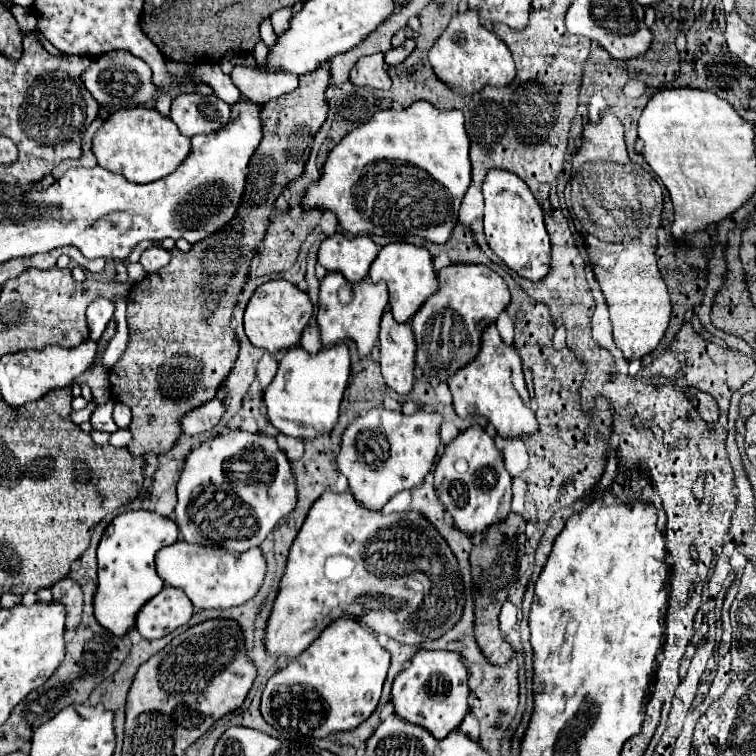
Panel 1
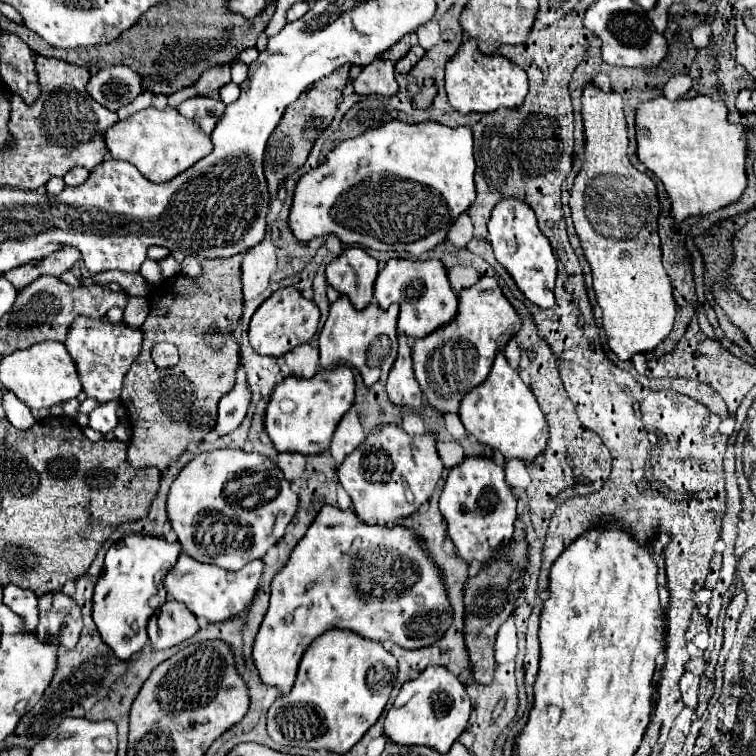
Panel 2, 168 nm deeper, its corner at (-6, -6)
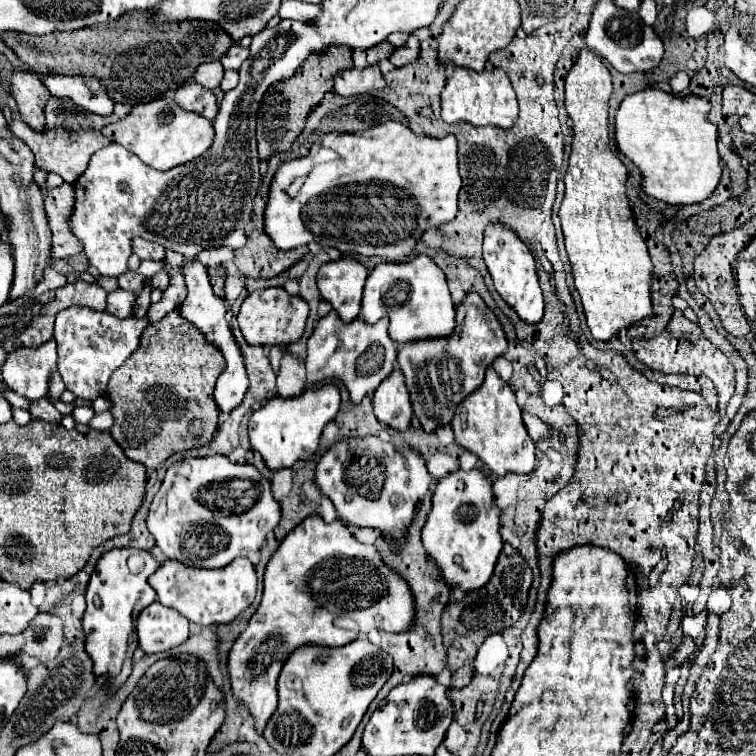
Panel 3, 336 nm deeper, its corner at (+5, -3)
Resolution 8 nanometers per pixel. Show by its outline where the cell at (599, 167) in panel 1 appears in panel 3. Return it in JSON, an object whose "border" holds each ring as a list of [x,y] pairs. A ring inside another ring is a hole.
{"border":[[[583,49],[577,63],[571,67],[565,79],[565,107],[573,121],[573,145],[569,167],[565,173],[565,197],[559,207],[559,219],[565,235],[565,249],[573,267],[575,287],[581,295],[587,325],[597,341],[609,343],[623,329],[639,325],[653,315],[651,303],[651,281],[653,263],[643,237],[639,235],[631,201],[627,199],[627,177],[629,171],[621,159],[609,147],[609,97],[611,97],[611,75],[603,61],[593,51]]]}

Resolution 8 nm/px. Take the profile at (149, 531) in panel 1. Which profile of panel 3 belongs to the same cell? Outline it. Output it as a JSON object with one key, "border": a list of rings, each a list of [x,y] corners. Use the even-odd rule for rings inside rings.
{"border":[[[115,547],[101,555],[97,561],[89,585],[87,585],[87,609],[83,615],[85,629],[85,651],[91,655],[97,675],[109,677],[109,691],[115,691],[131,673],[133,651],[137,649],[135,621],[139,613],[155,601],[155,589],[147,579],[159,569],[159,561],[151,551],[135,547]]]}

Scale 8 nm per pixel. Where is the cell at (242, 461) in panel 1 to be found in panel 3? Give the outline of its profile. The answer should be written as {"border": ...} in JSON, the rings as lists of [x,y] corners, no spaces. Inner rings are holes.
{"border":[[[207,455],[181,459],[167,469],[163,485],[151,503],[147,527],[167,559],[177,559],[191,567],[221,569],[233,559],[247,557],[251,551],[257,551],[263,545],[267,533],[277,527],[279,519],[281,505],[271,493],[271,483],[255,465],[231,463],[225,455]]]}

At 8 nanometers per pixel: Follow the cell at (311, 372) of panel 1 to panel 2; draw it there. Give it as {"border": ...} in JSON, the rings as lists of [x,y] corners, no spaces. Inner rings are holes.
{"border":[[[334,366],[332,370],[318,370],[310,380],[284,378],[272,392],[266,408],[264,426],[276,452],[322,454],[328,450],[332,434],[354,402],[354,374],[348,366]]]}

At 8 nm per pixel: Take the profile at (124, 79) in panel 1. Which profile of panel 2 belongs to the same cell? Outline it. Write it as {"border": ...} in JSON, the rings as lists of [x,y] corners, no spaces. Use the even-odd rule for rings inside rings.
{"border":[[[106,66],[90,76],[88,94],[104,108],[116,112],[142,94],[140,76],[128,66]]]}

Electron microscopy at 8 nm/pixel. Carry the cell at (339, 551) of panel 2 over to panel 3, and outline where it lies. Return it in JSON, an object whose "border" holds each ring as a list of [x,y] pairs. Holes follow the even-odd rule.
{"border":[[[309,515],[301,521],[279,545],[267,563],[265,571],[265,589],[261,605],[255,615],[249,619],[247,629],[235,641],[235,647],[229,653],[229,675],[233,695],[249,707],[257,729],[263,733],[265,723],[277,709],[277,677],[285,659],[293,649],[317,643],[327,647],[341,647],[355,641],[361,635],[367,635],[371,629],[403,633],[409,631],[415,623],[415,597],[409,583],[391,569],[379,555],[375,545],[363,545],[349,533],[347,525],[341,521],[325,523],[319,515]]]}

